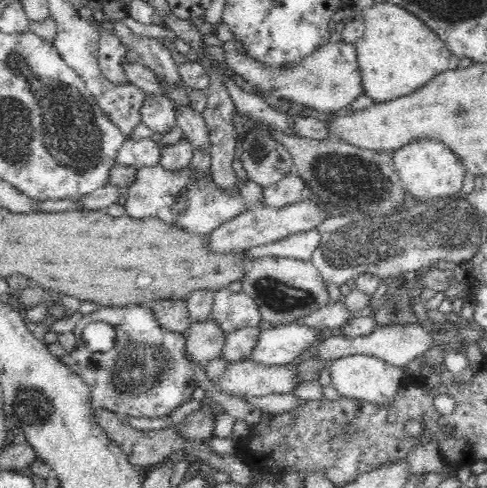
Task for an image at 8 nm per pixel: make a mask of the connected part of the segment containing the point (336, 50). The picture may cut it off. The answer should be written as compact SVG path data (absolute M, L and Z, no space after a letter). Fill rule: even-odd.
M234 40L222 44L225 68L232 68L237 75L247 80L253 87L264 92L265 98L274 96L306 108L312 108L324 116L340 117L350 114L350 106L360 98L367 96L364 76L358 61L358 49L355 43L327 42L309 55L291 65L273 67L256 59L240 54L234 46Z

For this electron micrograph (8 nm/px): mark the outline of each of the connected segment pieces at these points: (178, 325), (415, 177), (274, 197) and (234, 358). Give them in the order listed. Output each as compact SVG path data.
M162 299L150 304L158 322L169 331L187 333L191 324L187 302L177 299Z
M422 138L391 153L402 184L419 202L450 197L465 189L468 173L464 162L440 138Z
M292 166L288 174L278 182L266 187L265 197L261 204L270 206L286 206L302 200L306 181L300 177L298 167Z
M261 326L242 328L228 334L225 337L223 358L230 363L249 360L258 346L262 328Z

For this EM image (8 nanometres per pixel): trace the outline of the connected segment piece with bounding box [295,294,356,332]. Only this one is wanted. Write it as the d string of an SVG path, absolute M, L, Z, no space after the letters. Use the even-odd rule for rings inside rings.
M342 294L338 300L331 301L320 310L316 310L314 314L304 316L295 322L318 327L328 332L337 332L342 324L346 324L355 315L346 304L346 295Z

